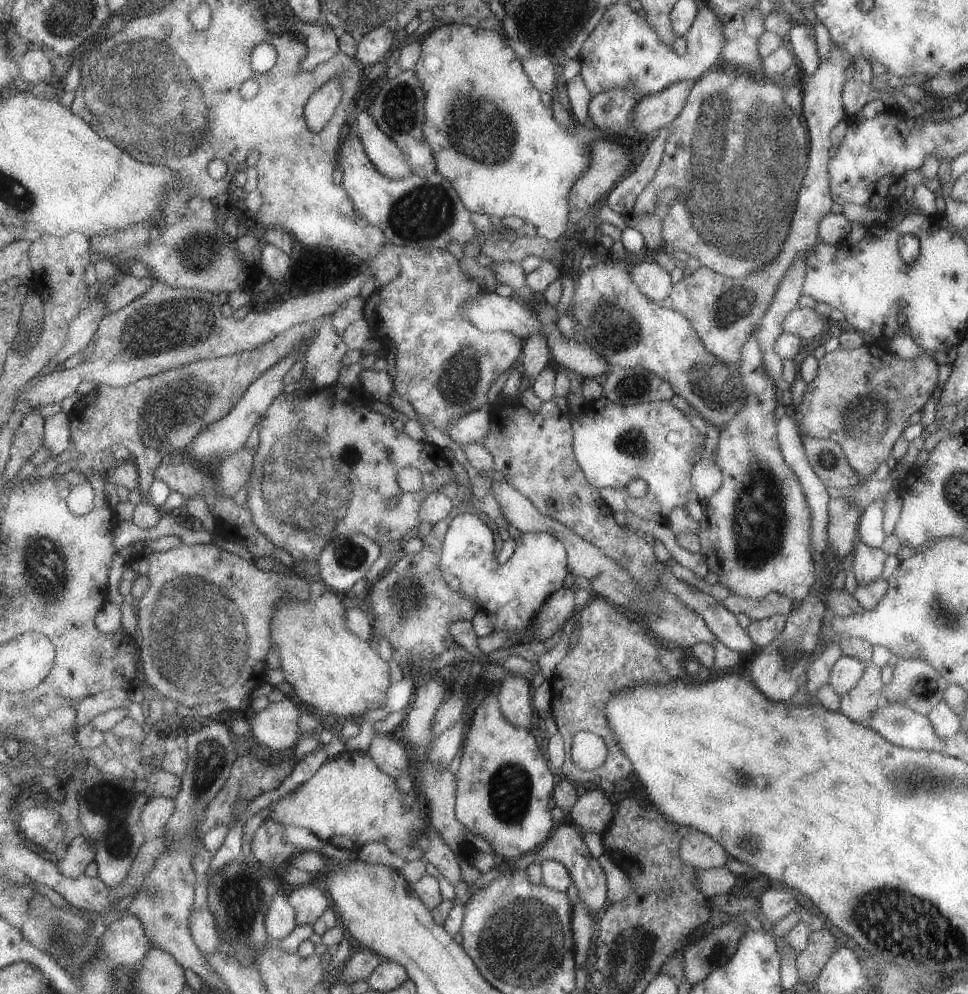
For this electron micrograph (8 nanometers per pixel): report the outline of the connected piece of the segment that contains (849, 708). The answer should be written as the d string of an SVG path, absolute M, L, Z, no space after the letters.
M868 661L868 666L858 684L841 697L839 712L852 722L866 721L872 716L873 711L882 706L884 684L880 678L880 669Z

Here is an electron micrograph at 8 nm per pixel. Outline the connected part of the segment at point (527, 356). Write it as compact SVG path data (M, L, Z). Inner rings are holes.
M532 335L526 338L523 348L523 376L533 381L546 367L553 365L546 338L542 335Z

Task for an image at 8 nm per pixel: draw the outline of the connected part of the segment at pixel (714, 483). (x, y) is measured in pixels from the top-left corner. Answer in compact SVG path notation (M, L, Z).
M704 455L693 466L691 479L693 490L698 494L700 501L704 503L721 487L723 474L713 457Z

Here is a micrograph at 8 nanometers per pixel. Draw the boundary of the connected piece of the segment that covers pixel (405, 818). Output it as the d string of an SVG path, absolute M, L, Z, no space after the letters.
M346 751L337 759L328 759L318 772L296 790L287 794L278 803L271 806L272 818L287 826L308 828L324 843L332 844L356 853L368 842L383 842L388 848L397 853L405 854L408 846L412 846L412 832L420 830L426 835L430 830L430 815L428 808L422 809L416 794L412 789L404 794L398 788L398 782L387 772L384 772L369 751Z

